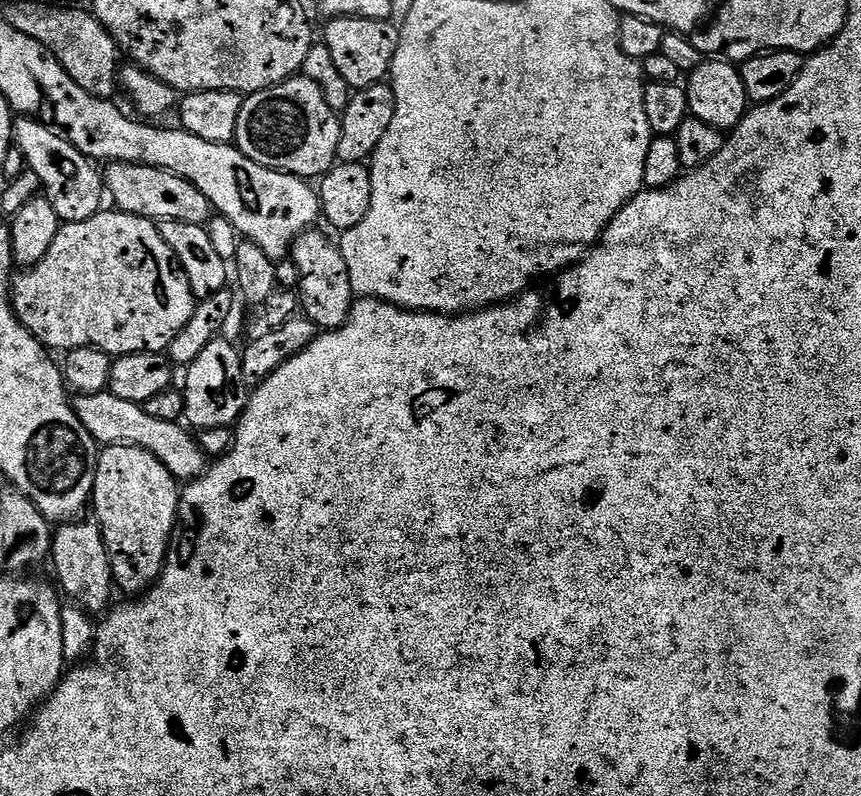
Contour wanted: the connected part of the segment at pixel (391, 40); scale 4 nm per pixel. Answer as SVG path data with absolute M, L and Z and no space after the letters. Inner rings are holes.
M341 16L338 20L327 21L326 27L328 29L325 30L324 36L322 36L322 43L330 50L330 55L333 56L338 71L342 73L342 78L346 78L349 89L369 88L381 83L391 73L392 59L400 41L400 30L395 23L386 20L367 20L366 18Z

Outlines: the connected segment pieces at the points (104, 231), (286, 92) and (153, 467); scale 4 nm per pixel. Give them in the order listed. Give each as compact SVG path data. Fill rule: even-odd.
M101 210L86 222L61 223L60 232L50 242L46 258L15 277L12 305L16 316L45 348L101 348L109 356L129 356L139 352L163 353L190 322L198 303L183 266L162 238L159 227L145 216L119 210Z
M297 74L245 99L234 144L246 158L275 172L320 178L337 163L340 121L338 113L322 98L319 86Z
M114 444L101 451L90 508L96 511L94 519L104 535L112 578L119 591L121 588L124 592L132 592L128 594L143 594L160 579L181 519L181 495L182 488L176 477L170 474L170 470L166 470L166 466L162 466L162 462L158 462L158 458L154 458L154 454L141 448L132 448L128 444Z

